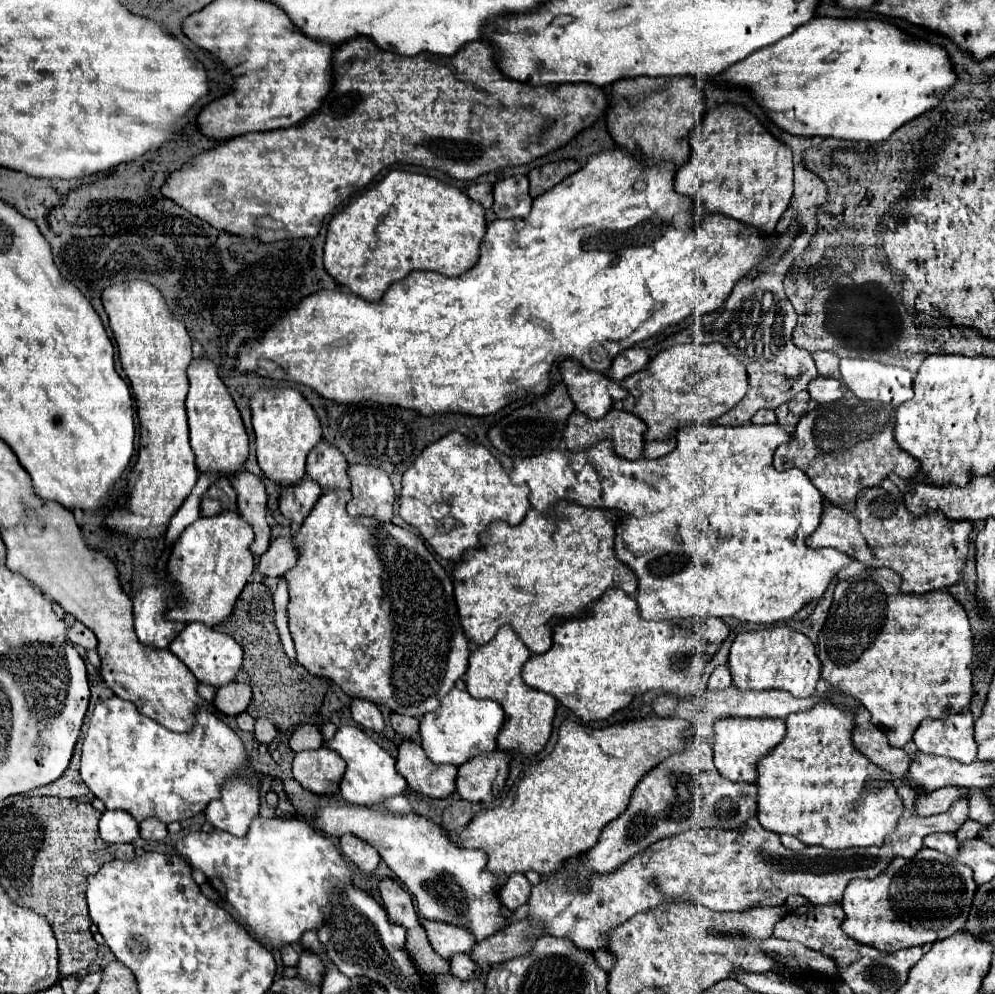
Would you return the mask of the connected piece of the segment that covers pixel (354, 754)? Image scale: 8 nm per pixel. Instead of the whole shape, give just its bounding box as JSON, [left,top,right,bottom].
[327,725,407,805]

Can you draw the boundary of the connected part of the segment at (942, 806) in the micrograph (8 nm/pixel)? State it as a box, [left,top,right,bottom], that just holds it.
[917,787,969,817]

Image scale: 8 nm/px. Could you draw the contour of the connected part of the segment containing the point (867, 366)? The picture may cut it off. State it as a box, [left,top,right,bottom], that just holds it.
[841,359,913,407]

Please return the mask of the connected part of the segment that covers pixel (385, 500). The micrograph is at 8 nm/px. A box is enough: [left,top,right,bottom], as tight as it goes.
[347,465,395,521]

